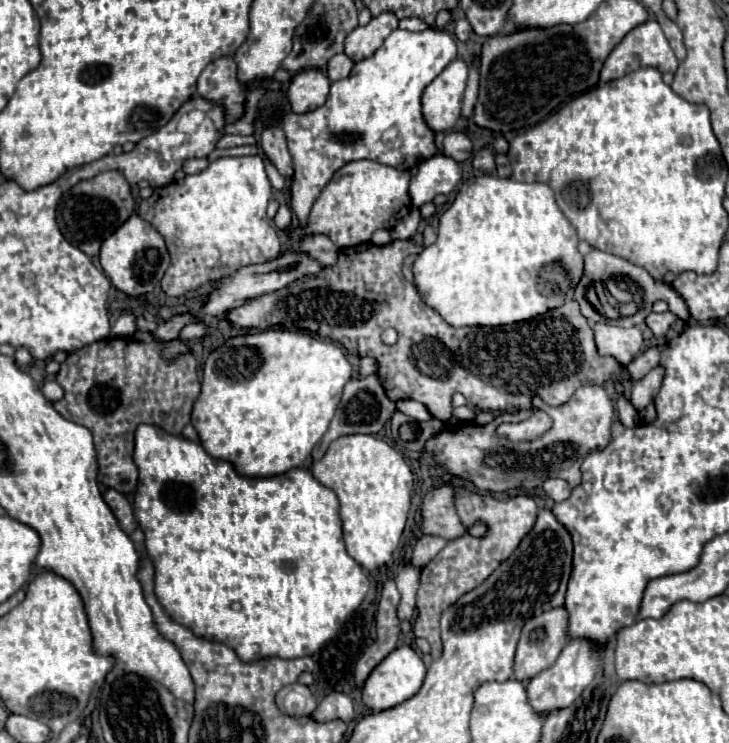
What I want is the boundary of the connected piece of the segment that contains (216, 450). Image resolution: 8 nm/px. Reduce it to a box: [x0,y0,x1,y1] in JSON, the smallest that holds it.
[190,330,352,478]

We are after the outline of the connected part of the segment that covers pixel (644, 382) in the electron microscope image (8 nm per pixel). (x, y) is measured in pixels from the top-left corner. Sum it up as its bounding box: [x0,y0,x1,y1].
[630,366,664,410]

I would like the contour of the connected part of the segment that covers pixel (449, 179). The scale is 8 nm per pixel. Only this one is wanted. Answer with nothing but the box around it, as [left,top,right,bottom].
[410,154,462,208]

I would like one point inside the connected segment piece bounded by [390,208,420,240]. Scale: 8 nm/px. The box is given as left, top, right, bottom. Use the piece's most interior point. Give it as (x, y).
(406, 228)

